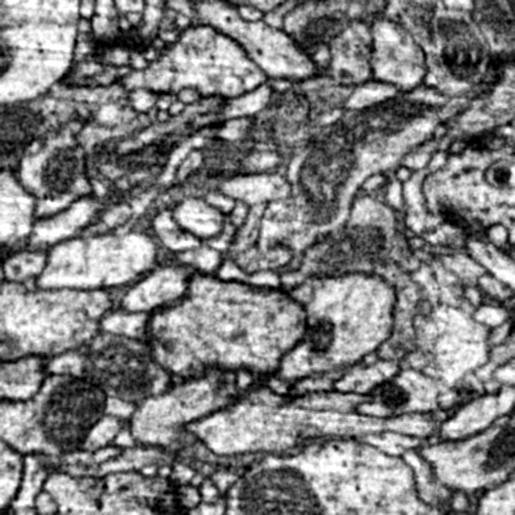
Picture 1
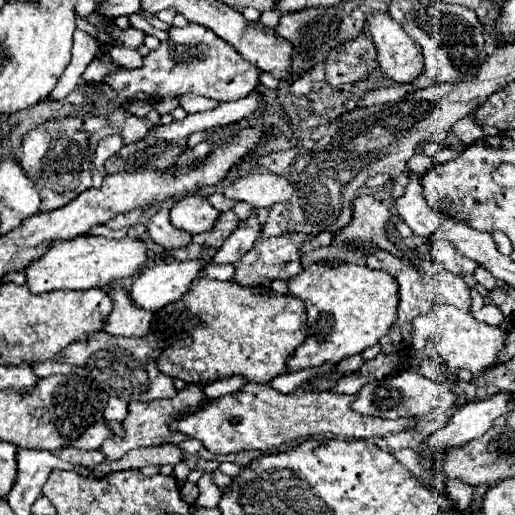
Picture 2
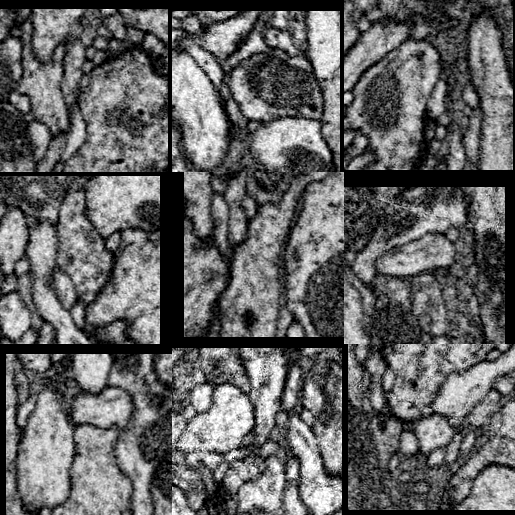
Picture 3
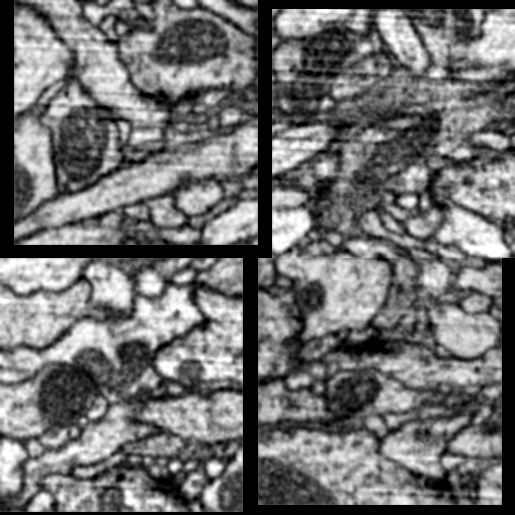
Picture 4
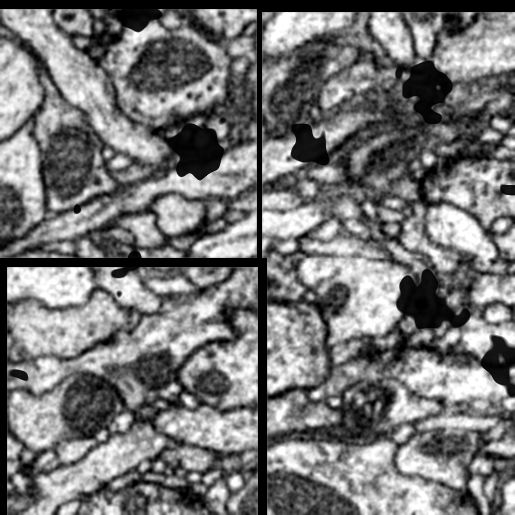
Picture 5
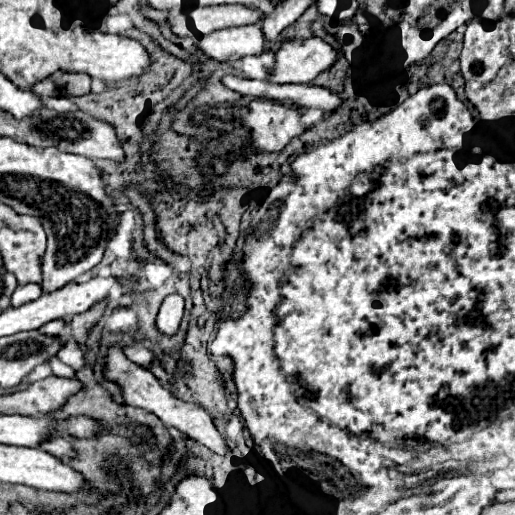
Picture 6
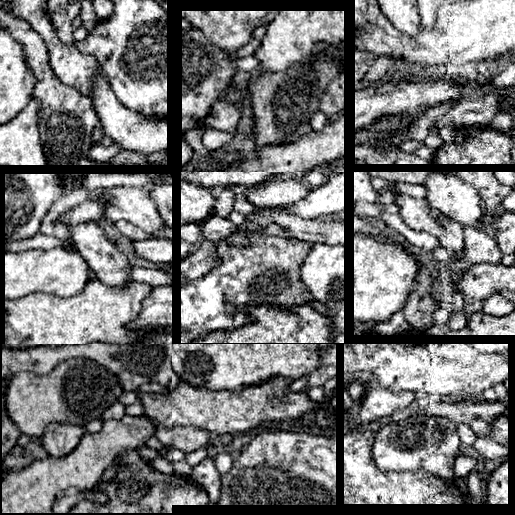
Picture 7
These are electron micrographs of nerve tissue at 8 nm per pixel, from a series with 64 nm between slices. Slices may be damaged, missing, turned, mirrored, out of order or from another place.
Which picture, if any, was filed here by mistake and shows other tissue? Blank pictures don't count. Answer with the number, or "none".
6

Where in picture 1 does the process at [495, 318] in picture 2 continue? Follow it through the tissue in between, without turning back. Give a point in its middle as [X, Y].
[492, 315]

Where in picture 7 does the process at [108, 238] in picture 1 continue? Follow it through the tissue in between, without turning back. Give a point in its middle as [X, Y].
[10, 275]

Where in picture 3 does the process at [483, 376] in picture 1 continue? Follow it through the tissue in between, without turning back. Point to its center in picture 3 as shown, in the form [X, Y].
[218, 356]

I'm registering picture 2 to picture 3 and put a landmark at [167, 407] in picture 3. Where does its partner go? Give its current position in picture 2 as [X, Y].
[144, 367]

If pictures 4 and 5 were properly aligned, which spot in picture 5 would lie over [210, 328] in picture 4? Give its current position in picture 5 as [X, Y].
[232, 341]

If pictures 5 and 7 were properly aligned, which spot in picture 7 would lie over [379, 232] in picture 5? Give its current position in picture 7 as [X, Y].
[385, 212]

